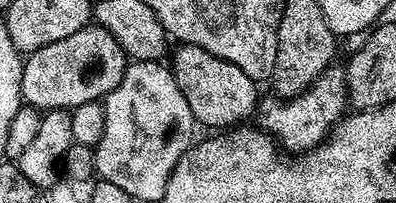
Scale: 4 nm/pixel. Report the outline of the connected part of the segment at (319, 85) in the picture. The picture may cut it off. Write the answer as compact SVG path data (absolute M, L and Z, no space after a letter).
M332 65L321 73L321 77L316 79L308 91L302 91L300 95L290 97L270 98L264 98L257 108L258 126L268 135L281 141L284 152L309 151L312 147L318 147L331 134L332 127L344 118L345 112L348 110L346 70L342 66Z

